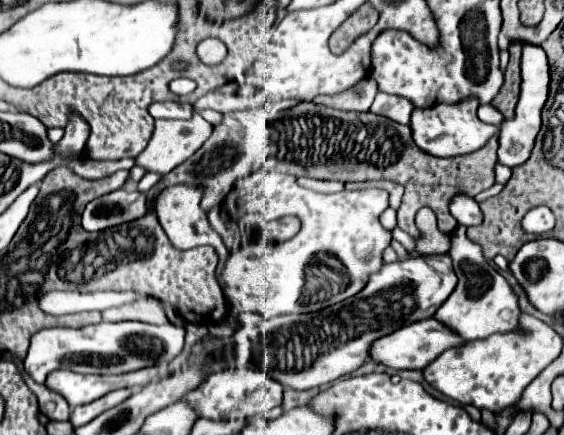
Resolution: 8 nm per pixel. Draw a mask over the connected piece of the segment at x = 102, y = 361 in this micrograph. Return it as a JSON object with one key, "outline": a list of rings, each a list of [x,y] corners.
{"outline":[[[99,322],[85,328],[45,328],[33,334],[29,354],[25,358],[27,374],[45,384],[49,372],[69,368],[79,374],[125,374],[153,364],[171,362],[185,342],[185,328],[165,324],[153,326],[145,322]]]}

